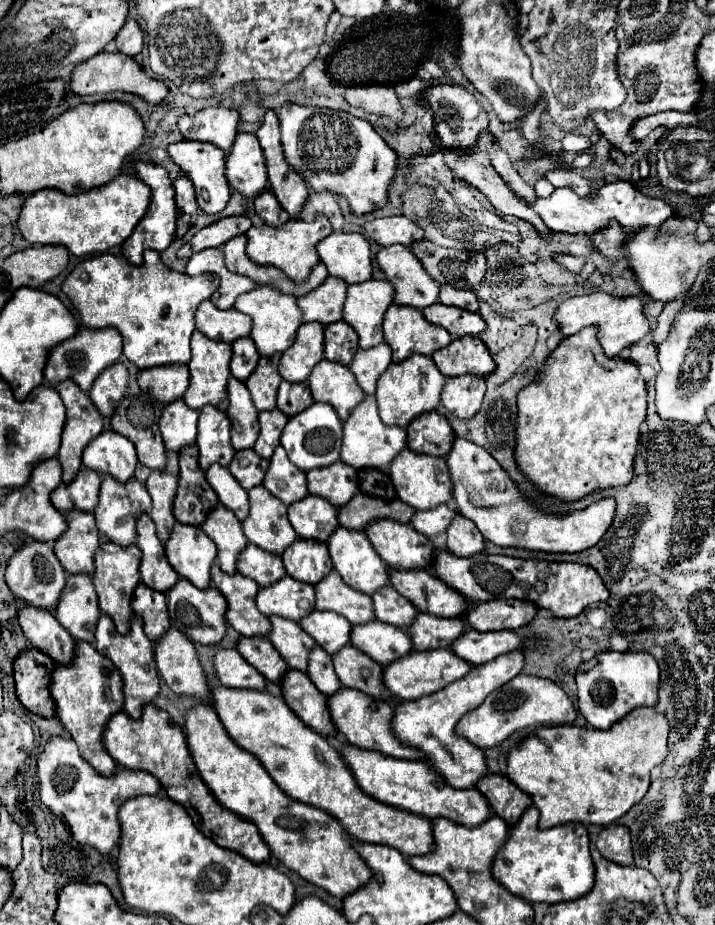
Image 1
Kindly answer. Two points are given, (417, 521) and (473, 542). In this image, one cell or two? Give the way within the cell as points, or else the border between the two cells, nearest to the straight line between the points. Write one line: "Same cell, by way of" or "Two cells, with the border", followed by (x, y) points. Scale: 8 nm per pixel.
Two cells, with the border (444, 536), (446, 530), (448, 530), (448, 526), (452, 523), (452, 520), (454, 520), (454, 518), (459, 513)

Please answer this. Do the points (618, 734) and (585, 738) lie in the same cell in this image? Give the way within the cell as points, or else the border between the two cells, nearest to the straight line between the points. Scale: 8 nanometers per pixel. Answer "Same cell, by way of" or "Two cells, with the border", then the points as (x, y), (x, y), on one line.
Same cell, by way of (601, 738)

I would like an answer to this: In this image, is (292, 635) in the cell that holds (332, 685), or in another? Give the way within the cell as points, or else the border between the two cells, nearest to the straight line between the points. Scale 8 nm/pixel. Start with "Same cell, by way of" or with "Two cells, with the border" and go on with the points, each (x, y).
Two cells, with the border (306, 673), (306, 670), (308, 669), (309, 653), (312, 652), (314, 646), (317, 645)

